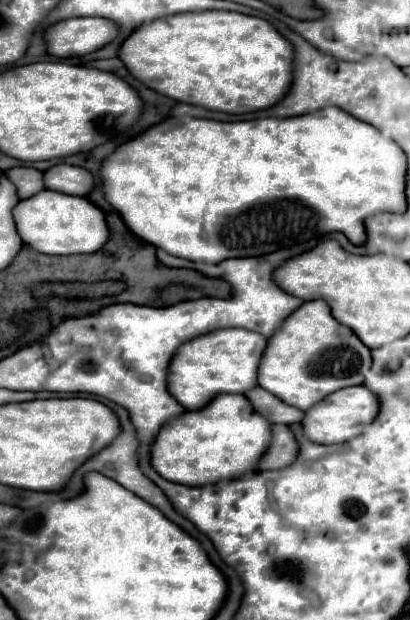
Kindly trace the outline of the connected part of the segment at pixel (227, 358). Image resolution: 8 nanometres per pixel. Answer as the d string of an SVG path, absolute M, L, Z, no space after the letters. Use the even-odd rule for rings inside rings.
M244 328L214 330L212 334L202 334L192 342L184 342L184 346L176 350L172 362L168 364L168 392L186 410L198 410L206 406L218 392L244 394L256 386L258 364L264 348L266 338Z

